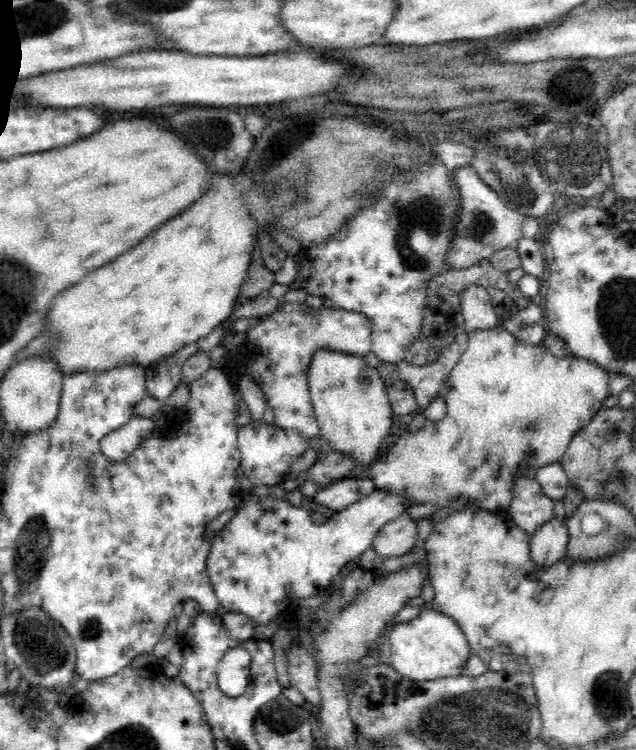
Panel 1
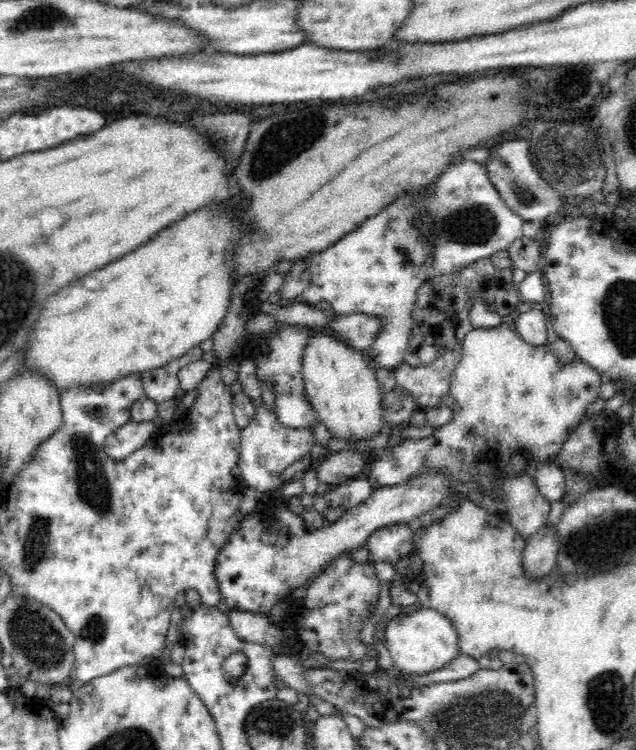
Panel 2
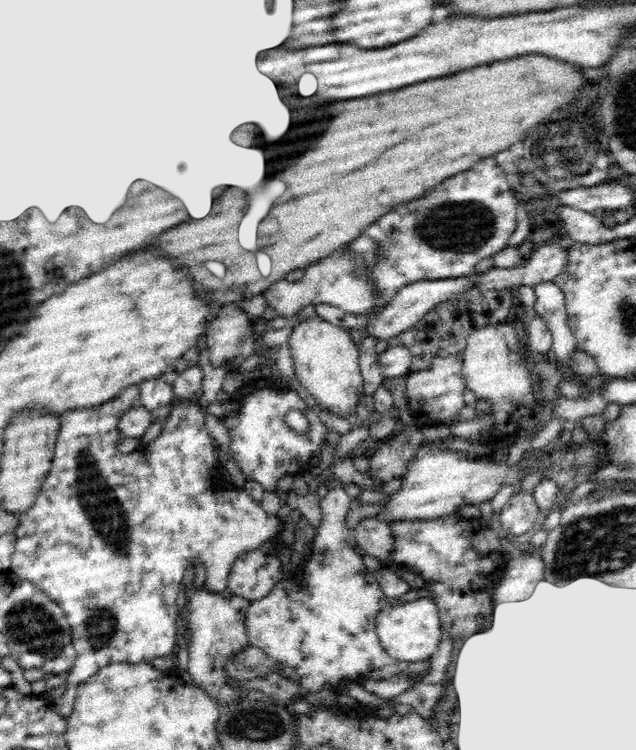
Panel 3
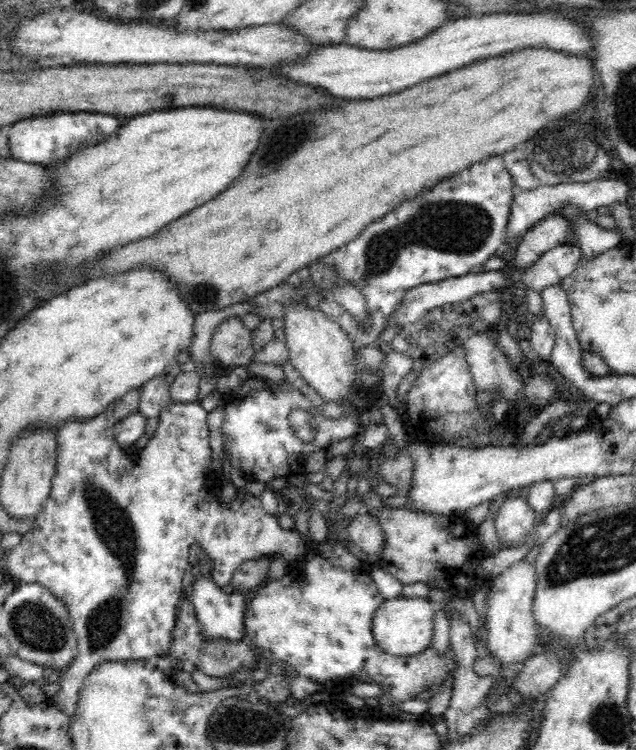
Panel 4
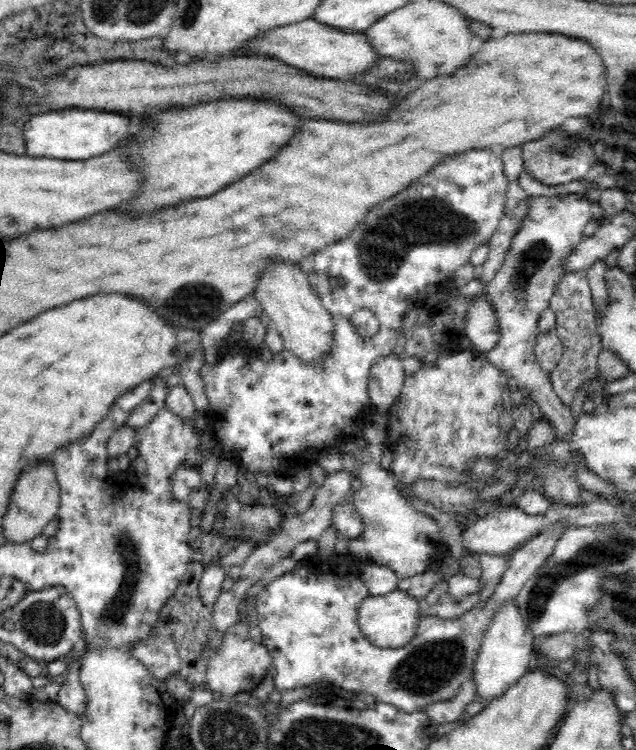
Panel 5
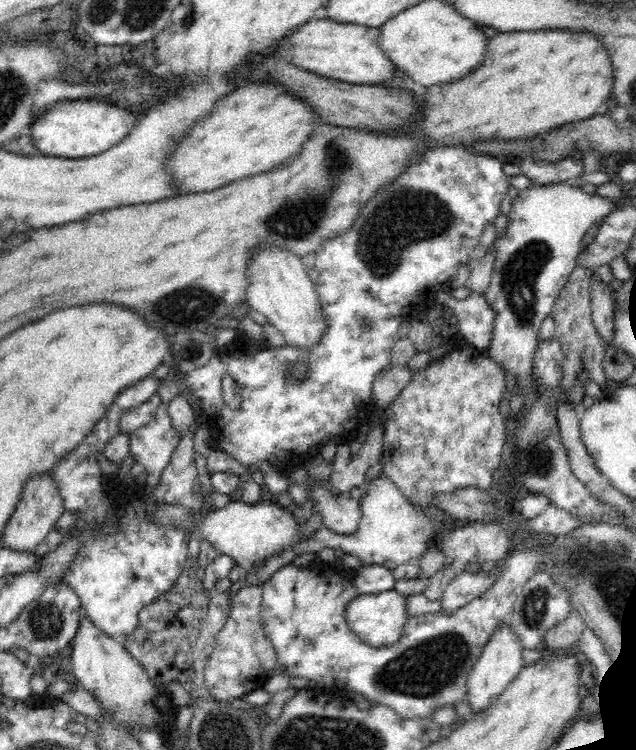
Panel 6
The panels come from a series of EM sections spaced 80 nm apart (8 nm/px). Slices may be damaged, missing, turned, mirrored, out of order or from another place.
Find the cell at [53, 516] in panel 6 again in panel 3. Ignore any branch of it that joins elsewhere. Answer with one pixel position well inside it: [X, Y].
[30, 444]

